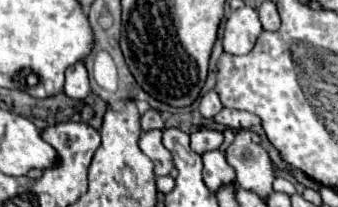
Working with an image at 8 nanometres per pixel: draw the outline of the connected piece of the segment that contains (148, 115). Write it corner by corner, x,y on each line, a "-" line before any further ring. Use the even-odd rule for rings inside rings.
148,109
142,115
142,131
150,131
150,129
164,129
164,119
156,109

